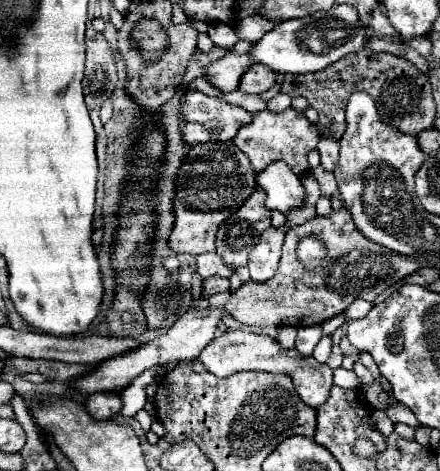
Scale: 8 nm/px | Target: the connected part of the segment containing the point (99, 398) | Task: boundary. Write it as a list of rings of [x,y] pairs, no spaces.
[[[94,393],[86,401],[86,409],[94,419],[110,419],[112,415],[120,413],[122,397],[114,393]]]

